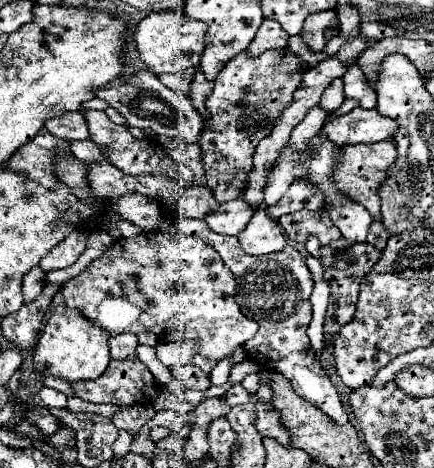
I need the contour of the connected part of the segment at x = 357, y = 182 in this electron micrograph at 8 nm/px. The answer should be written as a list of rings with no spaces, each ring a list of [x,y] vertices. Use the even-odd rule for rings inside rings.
[[[389,139],[379,141],[379,143],[373,143],[373,145],[343,145],[343,147],[339,147],[339,165],[333,171],[335,187],[345,197],[349,197],[351,201],[363,205],[371,213],[373,223],[369,227],[367,243],[375,245],[377,249],[383,249],[385,243],[387,243],[387,239],[389,239],[387,229],[379,221],[379,195],[377,195],[377,185],[379,185],[381,179],[385,179],[385,173],[391,167],[391,161],[395,161],[395,145],[391,145]]]

